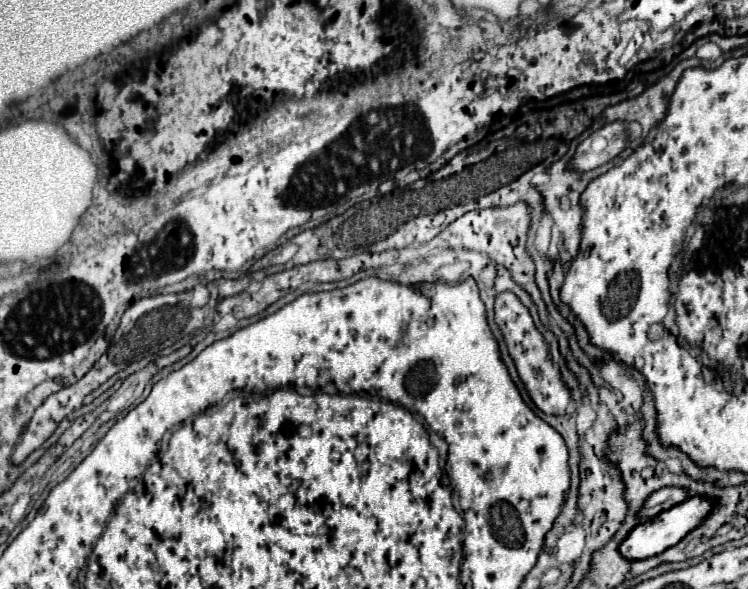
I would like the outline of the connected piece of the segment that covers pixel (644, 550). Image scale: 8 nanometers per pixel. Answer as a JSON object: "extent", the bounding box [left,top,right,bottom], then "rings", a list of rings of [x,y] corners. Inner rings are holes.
{"extent":[618,496,712,560],"rings":[[[694,496],[688,498],[680,504],[676,504],[676,508],[670,508],[668,512],[660,512],[660,516],[654,516],[652,520],[644,520],[640,522],[618,546],[618,552],[622,558],[626,560],[644,560],[650,556],[656,556],[664,550],[668,550],[670,546],[678,544],[692,528],[696,528],[700,524],[700,520],[704,520],[704,516],[712,510],[712,500],[702,498],[702,496]]]}

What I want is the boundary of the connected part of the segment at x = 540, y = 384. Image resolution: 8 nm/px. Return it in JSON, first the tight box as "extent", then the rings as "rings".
{"extent":[494,292,570,414],"rings":[[[502,292],[496,296],[494,302],[494,320],[506,340],[508,354],[516,364],[518,376],[526,386],[526,392],[530,394],[532,402],[544,412],[544,414],[564,414],[566,406],[570,402],[570,390],[562,384],[560,374],[552,364],[548,364],[548,356],[544,356],[544,338],[534,328],[534,322],[528,314],[528,310],[522,306],[522,302],[512,292]]]}

